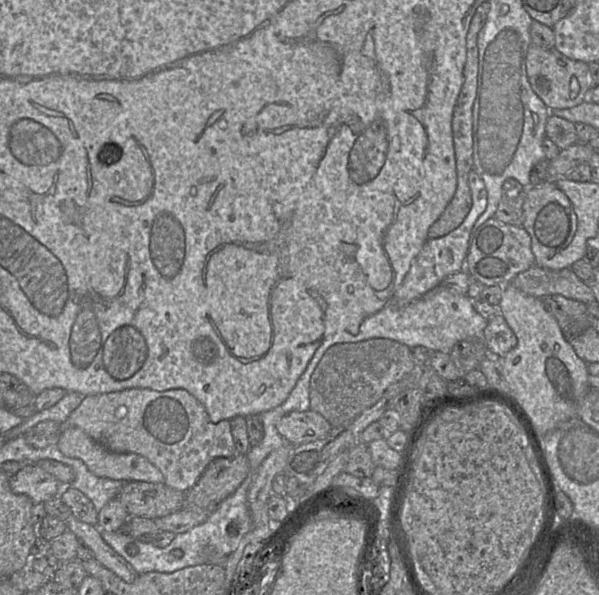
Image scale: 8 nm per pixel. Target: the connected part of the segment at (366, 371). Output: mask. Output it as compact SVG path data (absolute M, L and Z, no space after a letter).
M372 338L357 343L340 343L330 347L310 378L310 410L321 414L332 427L349 425L364 410L373 406L385 390L415 370L408 346L386 338Z

